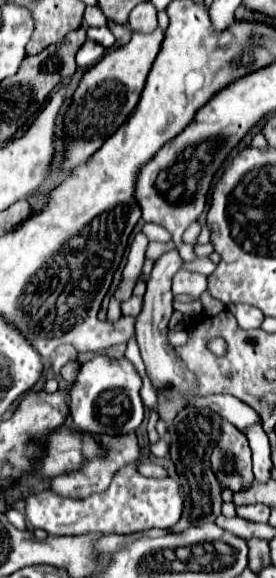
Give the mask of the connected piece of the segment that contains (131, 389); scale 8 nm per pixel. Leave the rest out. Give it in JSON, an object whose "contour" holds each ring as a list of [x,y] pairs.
{"contour":[[[94,356],[82,364],[76,382],[70,388],[70,414],[74,428],[90,434],[128,434],[134,432],[144,420],[144,404],[140,398],[142,378],[128,358]]]}

